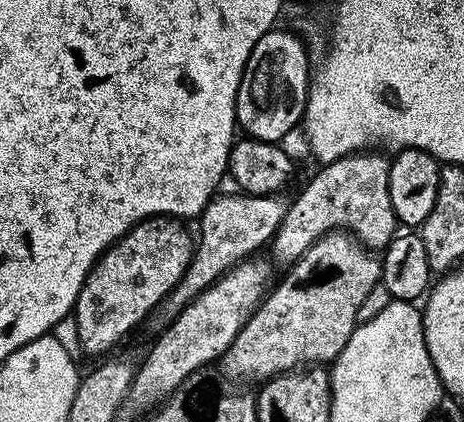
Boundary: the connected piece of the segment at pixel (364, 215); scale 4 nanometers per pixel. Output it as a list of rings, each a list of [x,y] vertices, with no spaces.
[[[358,152],[347,154],[341,159],[320,165],[311,183],[300,192],[299,198],[288,205],[285,216],[274,234],[271,246],[275,248],[276,256],[290,264],[298,259],[318,240],[319,236],[332,231],[334,228],[342,228],[358,238],[368,248],[386,248],[391,239],[396,237],[397,219],[393,212],[393,204],[389,200],[389,168],[390,161],[379,154],[371,152]]]

